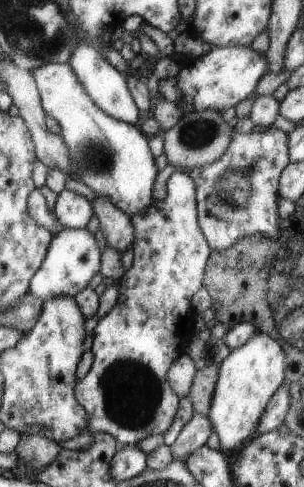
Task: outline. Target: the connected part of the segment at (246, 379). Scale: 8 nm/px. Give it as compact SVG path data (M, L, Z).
M259 331L243 346L232 350L219 364L220 377L217 379L216 393L213 395L208 418L213 431L218 434L221 450L228 454L229 458L234 455L232 448L256 431L257 424L274 394L286 382L287 366L287 355L280 342L274 336Z

